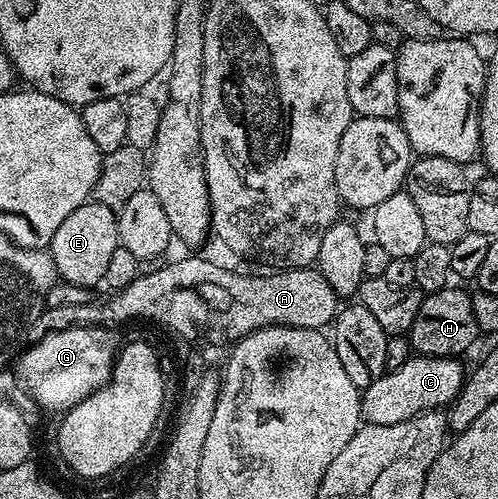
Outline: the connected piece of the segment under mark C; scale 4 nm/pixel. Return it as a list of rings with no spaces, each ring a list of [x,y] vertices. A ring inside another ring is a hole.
[[[414,354],[403,365],[386,370],[361,391],[362,420],[368,425],[399,425],[399,421],[407,421],[425,411],[448,408],[465,382],[467,371],[461,368],[461,362],[460,358],[448,355]]]

